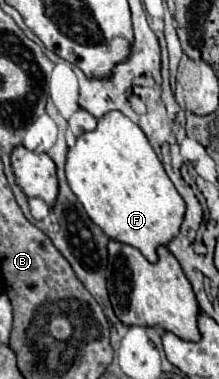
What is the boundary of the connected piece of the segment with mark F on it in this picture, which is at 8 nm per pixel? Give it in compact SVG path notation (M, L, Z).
M118 111L106 113L94 131L76 137L76 145L66 155L66 177L90 219L110 239L136 247L150 263L158 261L156 247L168 245L182 225L184 199L174 189L142 129Z

